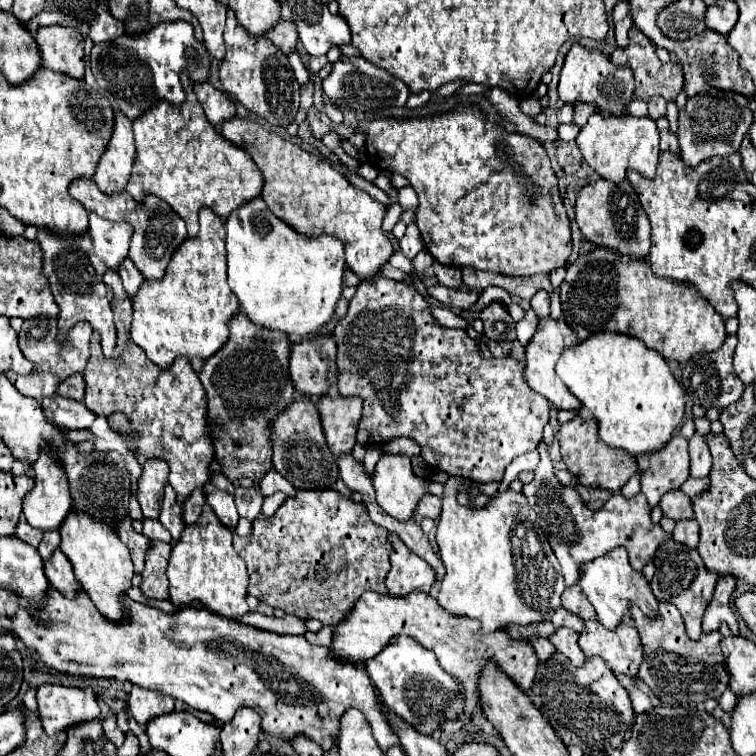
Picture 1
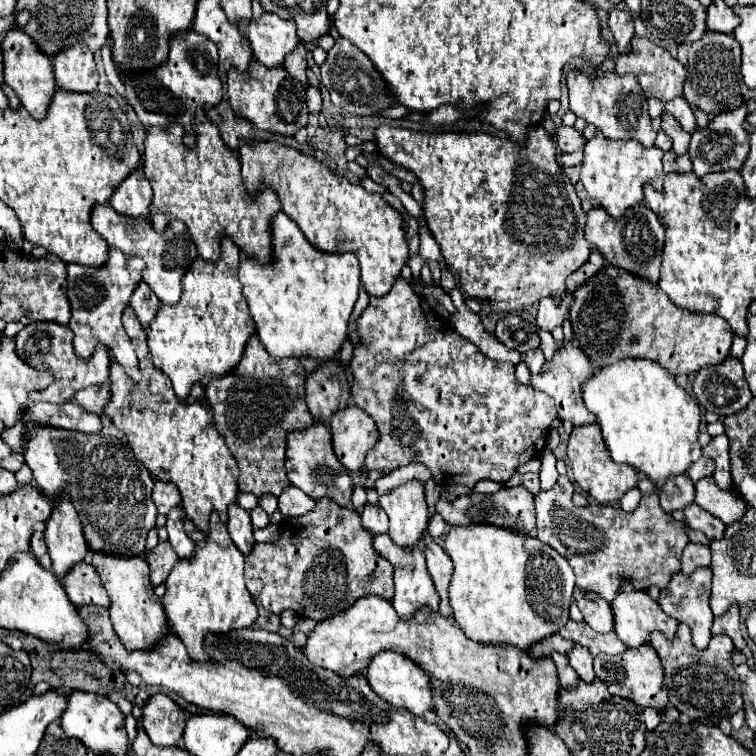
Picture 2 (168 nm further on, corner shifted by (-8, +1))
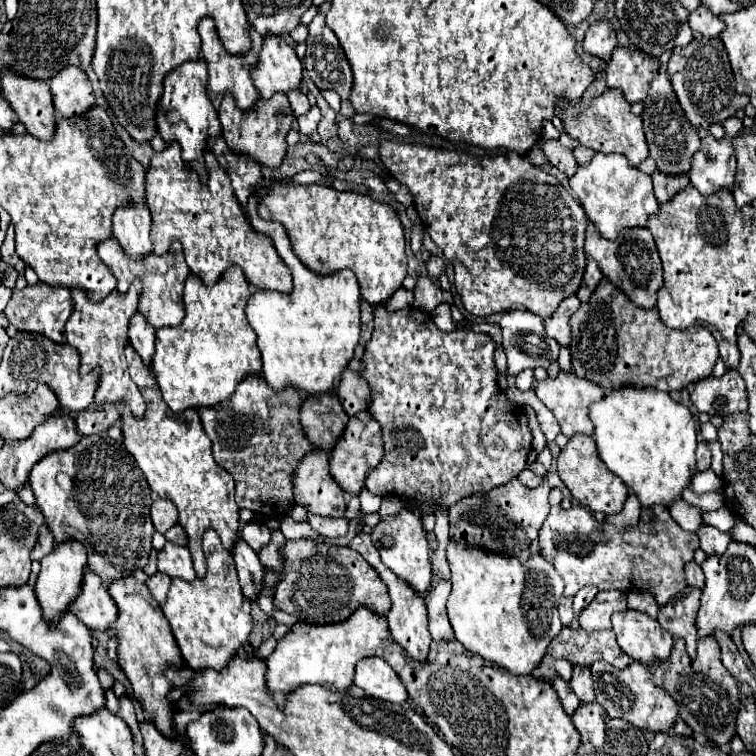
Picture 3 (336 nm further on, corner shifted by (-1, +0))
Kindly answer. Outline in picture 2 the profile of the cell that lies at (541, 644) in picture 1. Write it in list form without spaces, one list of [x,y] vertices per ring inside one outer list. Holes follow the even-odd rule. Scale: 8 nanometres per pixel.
[[[553,652],[551,658],[553,658],[553,662],[557,664],[557,672],[559,672],[559,682],[561,682],[561,686],[567,688],[567,690],[569,690],[569,688],[575,688],[577,682],[579,682],[579,676],[577,676],[577,672],[571,668],[567,656]]]

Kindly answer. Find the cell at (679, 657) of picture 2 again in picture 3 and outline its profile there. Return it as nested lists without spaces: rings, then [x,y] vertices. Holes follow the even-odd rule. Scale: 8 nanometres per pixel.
[[[710,635],[706,637],[706,651],[698,651],[698,657],[692,661],[684,649],[684,641],[678,637],[674,639],[672,653],[666,661],[658,661],[652,667],[652,679],[656,685],[664,687],[670,697],[678,703],[680,717],[688,723],[692,733],[698,737],[706,737],[716,745],[724,745],[736,733],[736,715],[740,707],[738,697],[738,681],[720,661],[720,645]]]

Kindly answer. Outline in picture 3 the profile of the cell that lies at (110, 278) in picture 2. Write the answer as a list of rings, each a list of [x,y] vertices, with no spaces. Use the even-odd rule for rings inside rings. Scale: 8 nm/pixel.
[[[134,279],[130,289],[126,293],[112,291],[108,297],[102,301],[90,301],[90,295],[82,289],[70,289],[72,301],[74,301],[74,311],[66,323],[66,341],[78,351],[80,355],[80,373],[86,375],[94,367],[100,367],[100,383],[98,383],[98,393],[96,393],[96,403],[128,403],[132,413],[136,417],[142,417],[146,403],[132,381],[124,357],[124,345],[128,341],[128,321],[138,309],[138,289],[140,289],[140,279]]]

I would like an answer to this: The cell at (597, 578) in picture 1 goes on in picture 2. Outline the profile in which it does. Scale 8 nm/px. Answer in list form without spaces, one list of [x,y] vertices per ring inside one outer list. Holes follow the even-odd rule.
[[[623,586],[611,608],[615,614],[615,632],[629,648],[649,644],[649,634],[655,630],[669,640],[675,636],[677,622],[647,592],[635,592],[631,586]]]

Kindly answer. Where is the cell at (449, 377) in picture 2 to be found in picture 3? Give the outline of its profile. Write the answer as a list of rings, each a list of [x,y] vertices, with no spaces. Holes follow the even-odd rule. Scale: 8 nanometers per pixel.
[[[384,303],[374,305],[374,333],[372,339],[366,345],[364,357],[362,357],[362,365],[364,369],[360,371],[360,375],[368,381],[370,385],[370,403],[368,403],[368,413],[382,425],[382,437],[384,437],[384,457],[380,461],[378,467],[374,467],[368,475],[366,475],[366,489],[370,493],[376,495],[404,495],[408,497],[408,501],[422,501],[422,499],[432,499],[444,507],[454,505],[456,501],[460,501],[462,497],[468,497],[472,493],[478,491],[490,491],[494,487],[506,485],[508,481],[512,481],[524,467],[526,467],[526,459],[532,451],[532,433],[528,427],[528,415],[522,407],[518,407],[516,403],[512,403],[508,399],[508,395],[504,391],[500,391],[496,377],[498,377],[498,369],[494,363],[494,353],[496,353],[496,343],[490,339],[490,335],[478,335],[472,331],[462,331],[462,329],[454,329],[452,333],[444,333],[440,331],[434,321],[430,321],[430,313],[416,309],[416,319],[412,309],[400,309],[400,311],[388,311]]]

